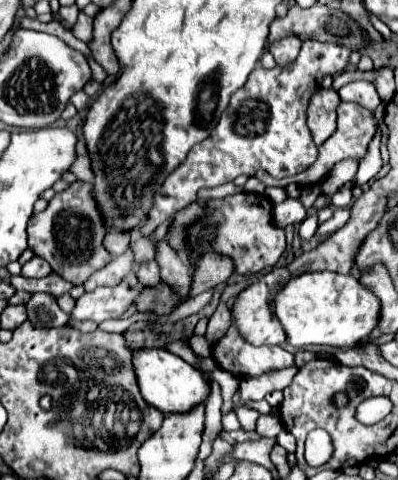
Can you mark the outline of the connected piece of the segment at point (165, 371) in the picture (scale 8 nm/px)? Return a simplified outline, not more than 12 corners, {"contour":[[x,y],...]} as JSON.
{"contour":[[135,348],[145,402],[163,414],[205,402],[209,384],[163,348]]}

